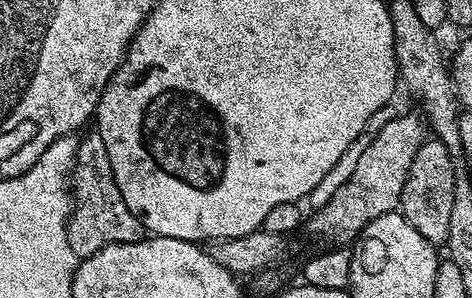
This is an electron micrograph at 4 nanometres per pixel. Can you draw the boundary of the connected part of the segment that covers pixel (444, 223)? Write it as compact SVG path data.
M427 139L416 151L416 159L412 159L412 171L408 171L408 179L404 179L404 191L400 212L428 243L436 247L445 246L448 231L452 227L452 203L454 202L454 170L455 158L448 151L443 141Z

